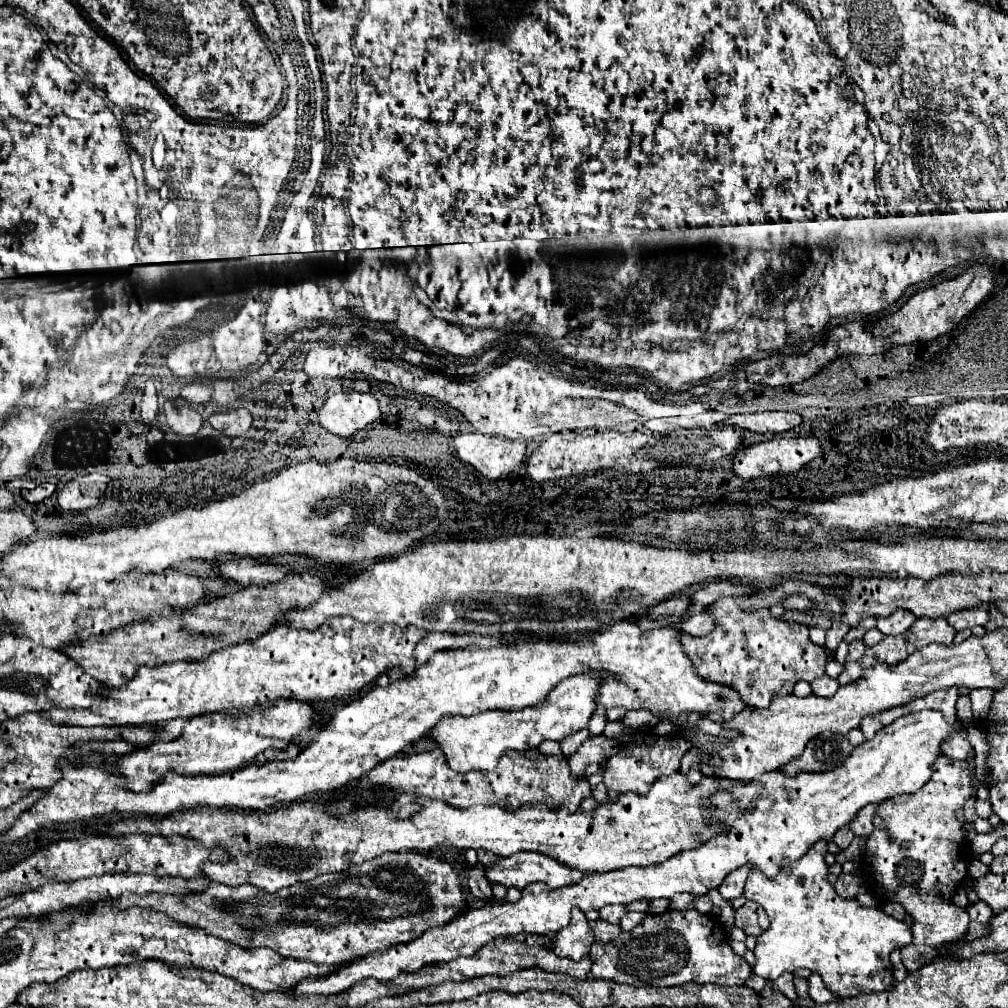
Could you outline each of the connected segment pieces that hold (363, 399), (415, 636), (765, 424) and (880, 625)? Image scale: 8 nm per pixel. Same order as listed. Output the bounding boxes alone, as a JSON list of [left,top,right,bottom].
[[318,392,380,436],[41,616,426,726],[722,412,802,434],[876,610,914,634]]

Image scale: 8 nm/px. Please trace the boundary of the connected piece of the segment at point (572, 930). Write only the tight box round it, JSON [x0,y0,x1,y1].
[550,908,594,960]

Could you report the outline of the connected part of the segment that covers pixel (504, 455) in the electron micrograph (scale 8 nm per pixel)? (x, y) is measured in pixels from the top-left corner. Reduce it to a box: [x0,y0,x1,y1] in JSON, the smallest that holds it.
[452,432,526,480]

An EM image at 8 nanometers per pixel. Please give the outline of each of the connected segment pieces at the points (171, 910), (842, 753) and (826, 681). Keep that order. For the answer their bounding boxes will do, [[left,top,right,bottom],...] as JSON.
[[114,852,462,966],[784,728,864,774],[810,676,838,696]]

